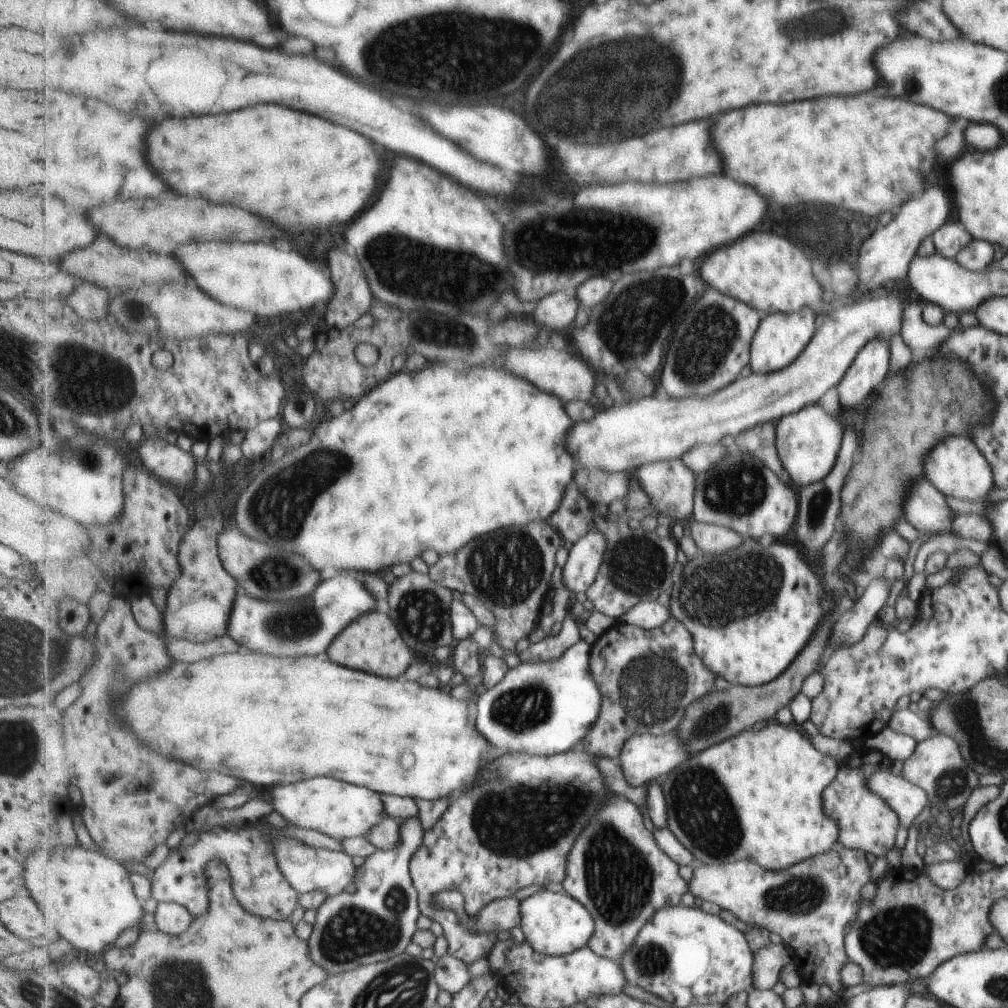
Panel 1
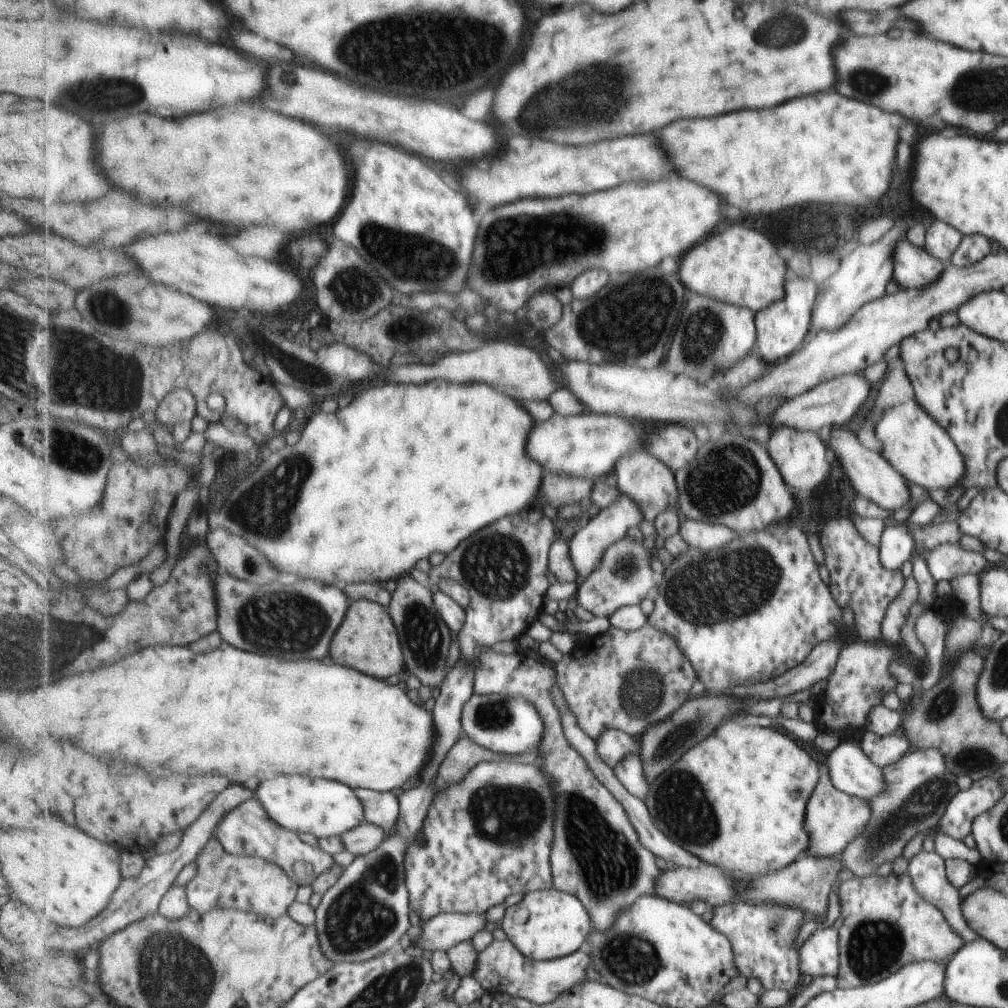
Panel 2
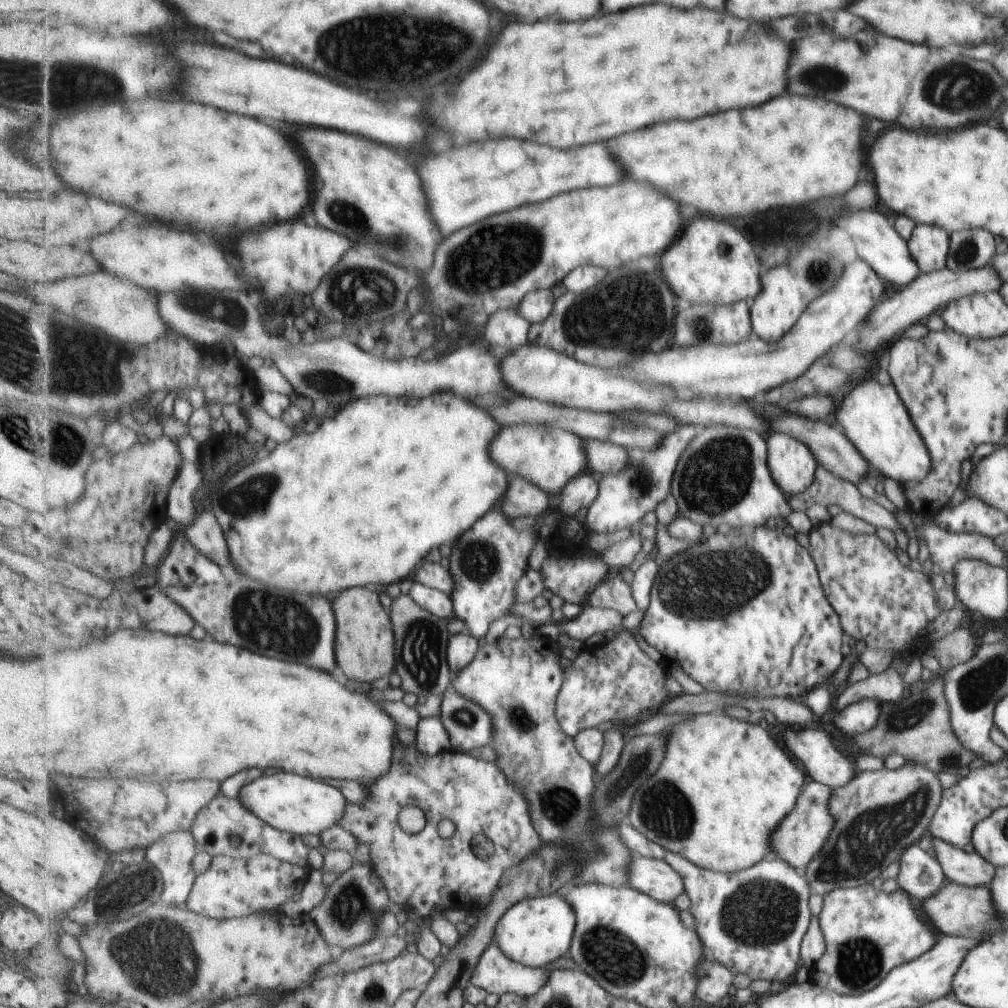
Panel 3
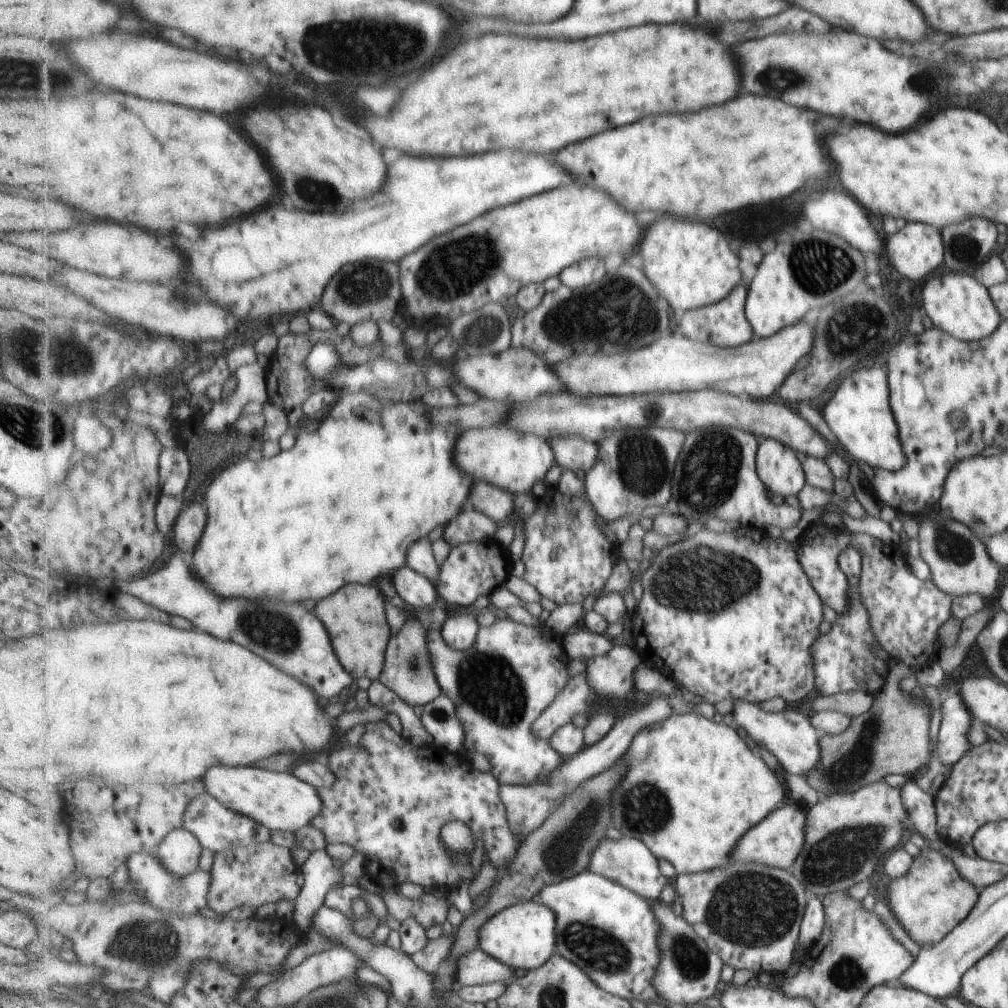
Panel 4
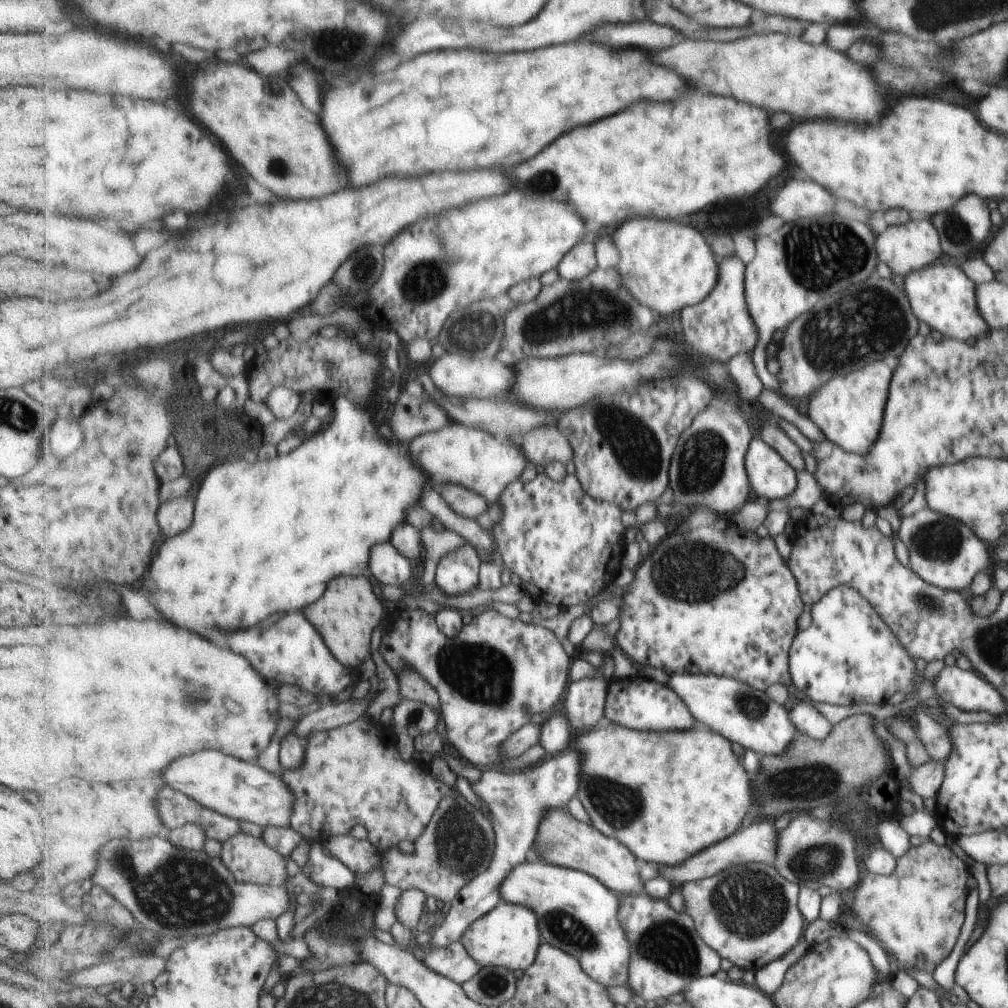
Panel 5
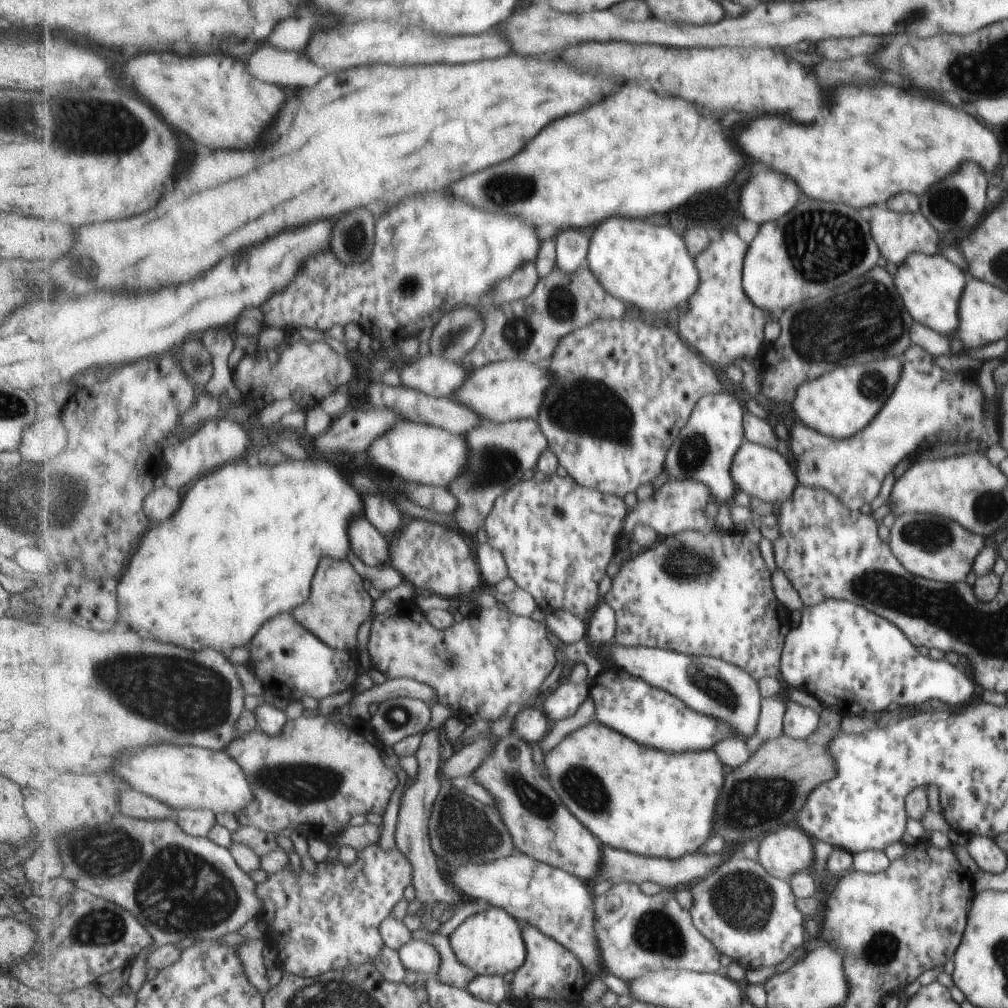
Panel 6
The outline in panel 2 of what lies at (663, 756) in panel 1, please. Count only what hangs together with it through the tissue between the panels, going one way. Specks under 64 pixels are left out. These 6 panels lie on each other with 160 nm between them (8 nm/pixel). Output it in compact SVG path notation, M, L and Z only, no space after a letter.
M609 729L596 740L599 756L613 767L622 761L627 753L635 751L640 754L641 737L630 735L618 729Z

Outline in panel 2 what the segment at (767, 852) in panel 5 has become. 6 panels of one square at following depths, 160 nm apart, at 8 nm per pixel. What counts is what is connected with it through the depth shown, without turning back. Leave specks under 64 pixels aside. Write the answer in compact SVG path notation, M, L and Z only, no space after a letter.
M821 776L821 784L816 785L817 792L813 792L813 800L808 800L809 840L813 840L813 844L809 844L809 852L805 854L821 858L835 857L853 839L860 838L871 820L871 805L859 797L837 790L829 776Z

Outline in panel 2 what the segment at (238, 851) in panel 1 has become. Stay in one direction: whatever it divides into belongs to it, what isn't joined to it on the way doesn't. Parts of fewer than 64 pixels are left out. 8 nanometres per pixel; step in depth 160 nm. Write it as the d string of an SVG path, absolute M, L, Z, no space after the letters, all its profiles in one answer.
M215 836L196 858L197 874L187 883L191 910L207 914L217 909L254 912L264 917L277 918L288 914L295 903L299 885L281 865L258 856L228 853Z

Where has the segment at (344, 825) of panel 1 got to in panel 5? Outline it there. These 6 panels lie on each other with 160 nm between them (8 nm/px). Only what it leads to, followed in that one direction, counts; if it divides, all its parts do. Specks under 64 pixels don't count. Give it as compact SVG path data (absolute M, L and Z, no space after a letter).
M209 750L195 752L193 756L185 756L185 760L177 760L173 768L163 772L163 780L176 791L185 793L205 808L213 809L222 815L261 827L289 827L292 812L296 808L296 794L291 785L284 780L284 774L277 778L275 774L263 770L259 764L251 760L243 760L236 756Z

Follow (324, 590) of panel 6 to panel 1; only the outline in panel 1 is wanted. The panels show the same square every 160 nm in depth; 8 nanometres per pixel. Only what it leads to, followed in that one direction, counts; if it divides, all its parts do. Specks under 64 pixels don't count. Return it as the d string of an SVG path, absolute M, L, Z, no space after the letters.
M369 612L369 616L361 616L361 620L349 624L341 636L337 636L337 640L331 644L329 656L337 664L389 678L399 678L401 674L405 674L405 670L415 658L411 648L401 638L395 622L383 612Z

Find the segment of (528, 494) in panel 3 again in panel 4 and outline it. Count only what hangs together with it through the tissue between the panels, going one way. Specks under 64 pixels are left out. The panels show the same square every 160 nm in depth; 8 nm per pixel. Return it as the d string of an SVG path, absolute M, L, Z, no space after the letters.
M476 481L472 496L473 500L469 499L467 505L473 504L479 512L499 524L504 524L513 512L513 494L498 486Z

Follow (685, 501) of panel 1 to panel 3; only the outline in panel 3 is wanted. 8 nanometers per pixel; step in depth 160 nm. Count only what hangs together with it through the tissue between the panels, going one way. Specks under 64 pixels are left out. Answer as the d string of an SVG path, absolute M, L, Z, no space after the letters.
M585 439L588 448L588 468L597 474L615 474L621 472L630 459L628 450L611 441Z

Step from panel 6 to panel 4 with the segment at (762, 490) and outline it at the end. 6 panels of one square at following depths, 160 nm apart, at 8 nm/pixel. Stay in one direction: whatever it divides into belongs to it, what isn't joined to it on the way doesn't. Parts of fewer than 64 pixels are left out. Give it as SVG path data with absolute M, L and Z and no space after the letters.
M764 437L756 461L761 482L777 500L785 496L796 496L806 483L801 460L780 441Z

